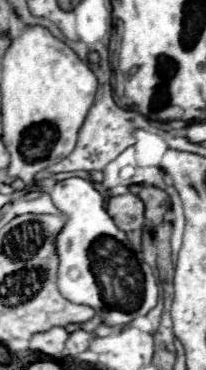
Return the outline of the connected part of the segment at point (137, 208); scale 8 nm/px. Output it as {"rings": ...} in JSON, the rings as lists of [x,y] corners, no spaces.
{"rings":[[[133,193],[111,197],[107,203],[107,213],[115,221],[115,225],[127,233],[135,249],[141,247],[141,231],[143,231],[143,221],[145,221],[143,209],[145,209],[143,201]]]}

